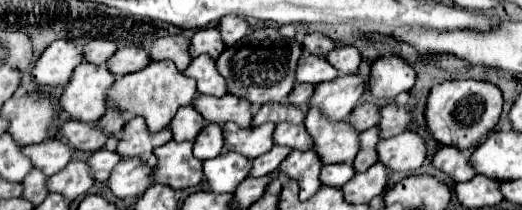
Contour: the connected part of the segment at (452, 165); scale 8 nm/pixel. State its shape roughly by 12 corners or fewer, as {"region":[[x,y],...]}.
{"region":[[442,146],[434,166],[456,182],[476,174],[454,146]]}

